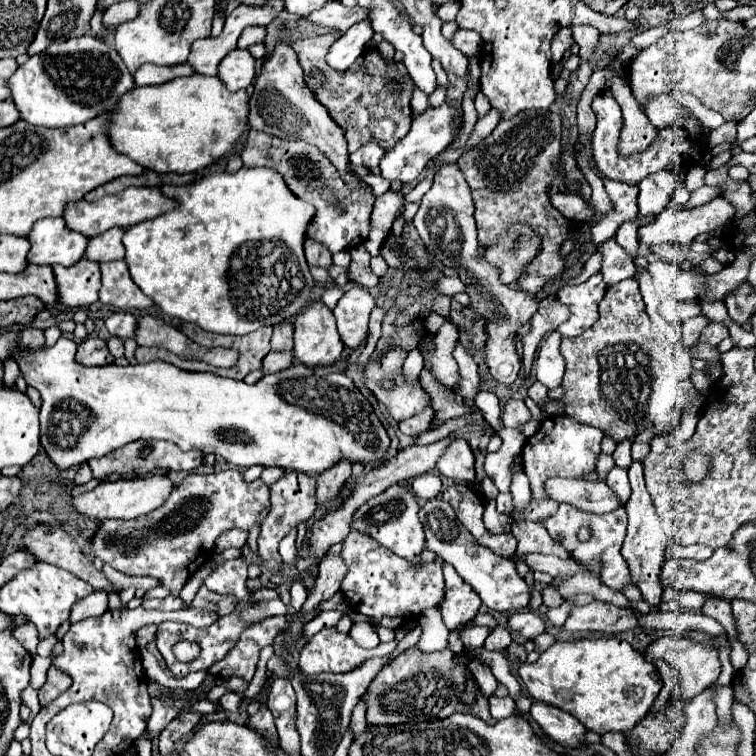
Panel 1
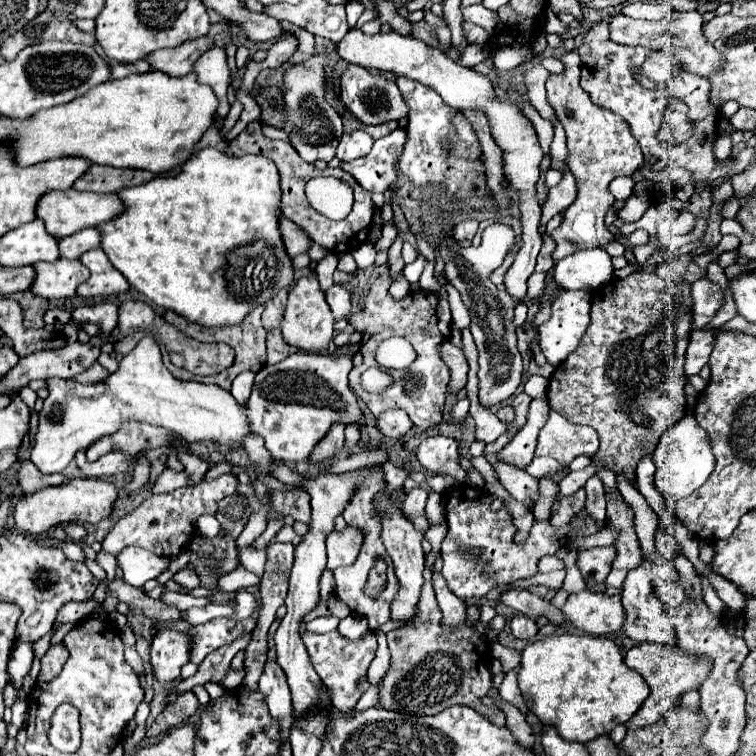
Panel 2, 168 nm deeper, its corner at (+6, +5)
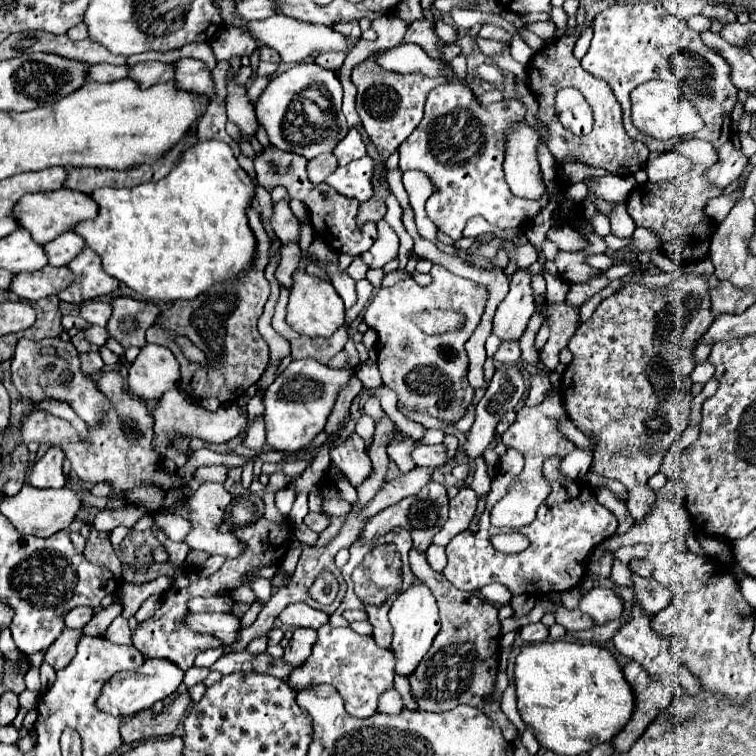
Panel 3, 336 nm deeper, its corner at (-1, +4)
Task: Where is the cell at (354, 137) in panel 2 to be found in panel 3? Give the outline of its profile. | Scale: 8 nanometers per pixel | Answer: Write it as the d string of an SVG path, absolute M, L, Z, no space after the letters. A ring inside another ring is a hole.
M351 128L349 134L343 138L343 142L339 142L339 146L335 148L333 154L335 154L339 166L345 166L351 160L363 158L367 154L367 150L365 150L365 142L363 142L359 130L357 128Z

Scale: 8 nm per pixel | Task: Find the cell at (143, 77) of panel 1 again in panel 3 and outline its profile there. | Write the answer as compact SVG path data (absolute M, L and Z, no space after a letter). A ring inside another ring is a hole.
M91 64L91 80L95 82L115 82L129 76L129 66L113 64Z

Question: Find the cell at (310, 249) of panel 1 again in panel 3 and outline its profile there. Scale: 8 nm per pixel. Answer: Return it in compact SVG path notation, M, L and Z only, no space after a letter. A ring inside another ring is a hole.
M279 200L279 202L273 204L271 224L273 224L273 230L279 236L281 244L299 244L301 222L291 212L287 200Z

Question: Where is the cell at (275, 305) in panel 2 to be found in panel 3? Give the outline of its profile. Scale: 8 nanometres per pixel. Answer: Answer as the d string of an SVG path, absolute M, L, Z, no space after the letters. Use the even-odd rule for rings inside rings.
M297 244L281 248L281 262L279 262L277 272L275 272L275 278L277 278L281 288L287 288L291 292L293 272L299 268L299 262L301 262L301 250Z

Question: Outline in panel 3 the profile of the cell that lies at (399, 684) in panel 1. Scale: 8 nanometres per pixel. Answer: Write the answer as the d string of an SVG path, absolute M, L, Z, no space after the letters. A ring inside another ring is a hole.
M419 550L409 552L409 562L413 574L423 580L433 596L437 598L439 616L441 616L441 630L433 640L431 650L423 656L423 662L415 668L415 672L409 676L411 694L417 702L419 710L425 712L445 712L453 710L459 704L469 704L479 708L483 714L487 714L501 730L507 742L515 740L517 728L511 724L511 720L503 714L499 704L489 700L483 704L483 696L491 694L495 676L497 676L497 664L499 664L499 618L497 618L497 606L483 600L481 596L473 592L461 592L447 578L443 578L441 572L435 572L425 554L419 554Z

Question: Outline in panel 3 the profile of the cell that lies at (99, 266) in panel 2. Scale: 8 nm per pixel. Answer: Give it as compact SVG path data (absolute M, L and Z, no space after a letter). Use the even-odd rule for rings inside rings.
M85 248L71 264L69 268L83 276L77 284L71 284L67 290L59 292L59 298L65 302L73 302L73 304L83 304L87 300L93 300L97 296L105 296L111 294L113 290L119 288L119 280L111 278L103 266L101 266L101 258L99 254L95 254L91 248Z

